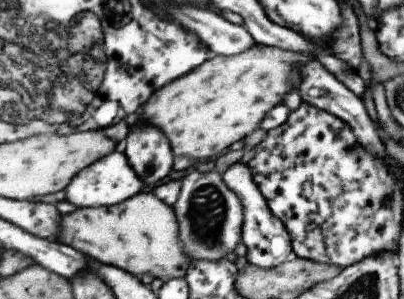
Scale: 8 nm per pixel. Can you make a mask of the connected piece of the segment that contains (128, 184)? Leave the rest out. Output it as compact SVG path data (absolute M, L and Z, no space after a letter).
M119 149L76 174L64 191L66 192L65 200L80 209L81 207L113 206L141 193L143 188L145 188L144 182L133 170L123 151Z

